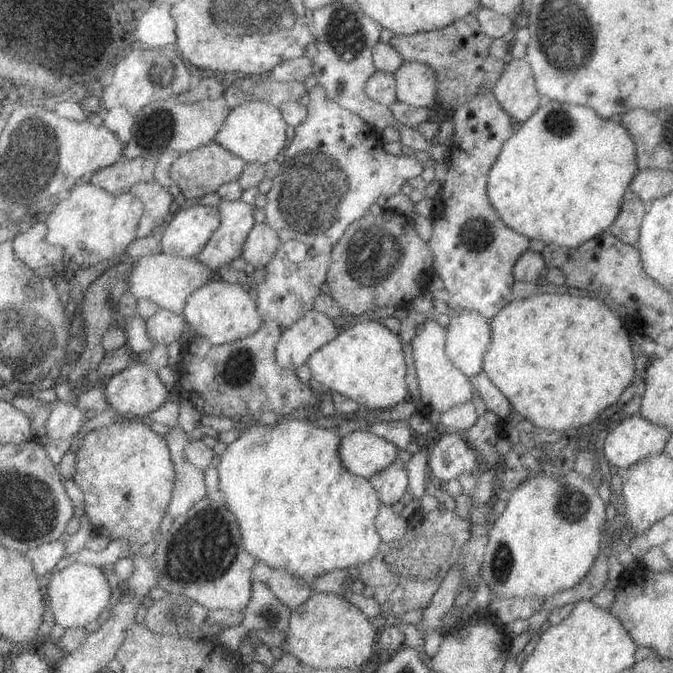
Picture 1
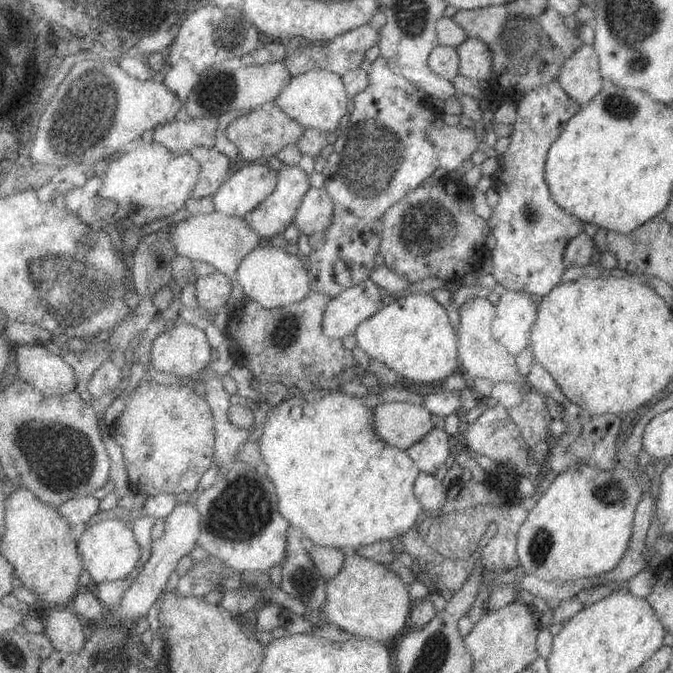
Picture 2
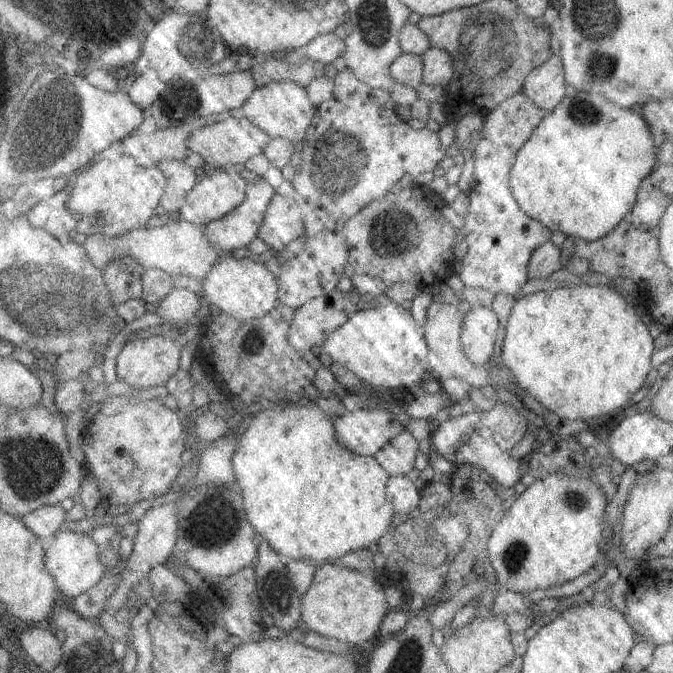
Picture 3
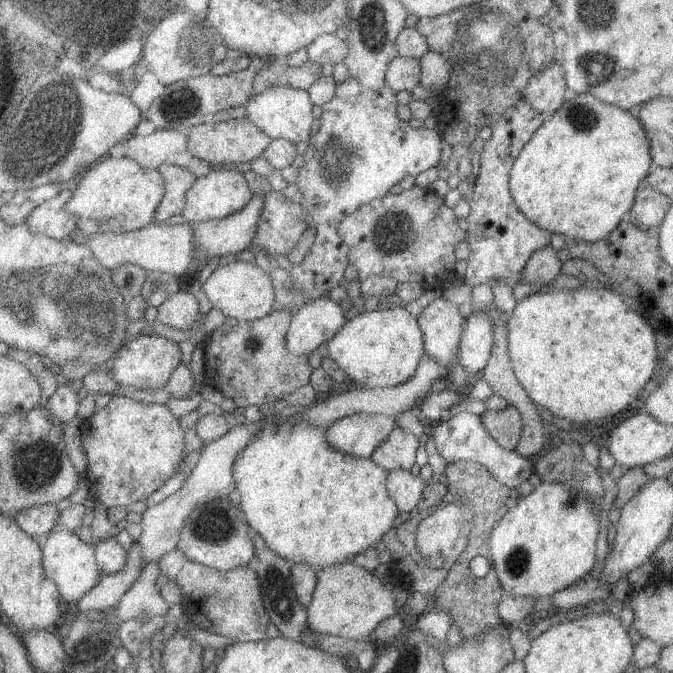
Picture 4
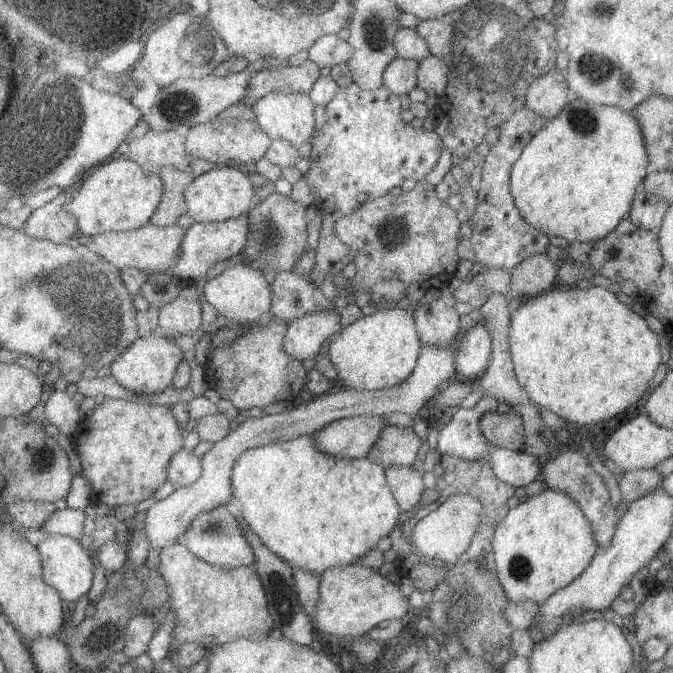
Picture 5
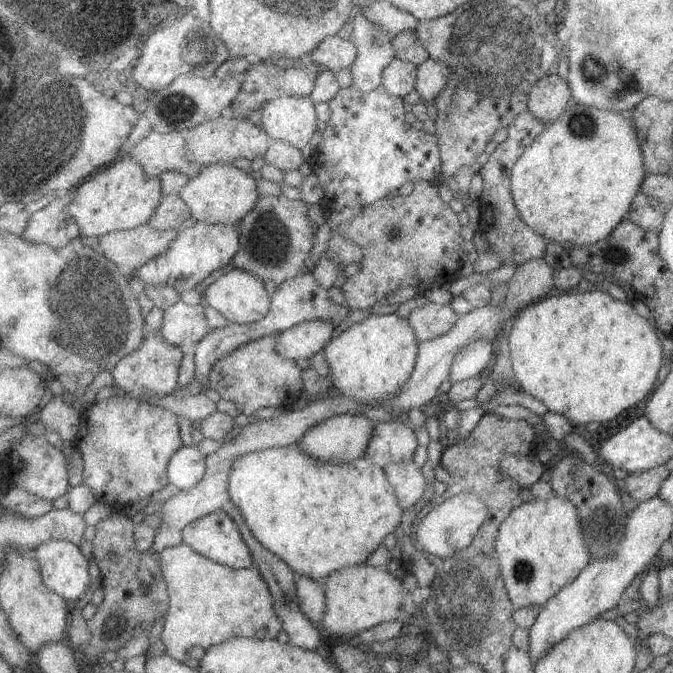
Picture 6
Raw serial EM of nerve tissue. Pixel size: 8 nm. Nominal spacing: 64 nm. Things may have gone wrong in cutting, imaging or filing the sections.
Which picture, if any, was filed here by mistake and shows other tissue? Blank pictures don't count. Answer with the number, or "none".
none

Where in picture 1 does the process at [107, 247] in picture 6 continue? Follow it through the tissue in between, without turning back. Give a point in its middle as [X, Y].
[170, 281]

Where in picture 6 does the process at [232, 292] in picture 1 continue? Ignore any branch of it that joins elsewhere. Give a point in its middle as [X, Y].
[240, 297]

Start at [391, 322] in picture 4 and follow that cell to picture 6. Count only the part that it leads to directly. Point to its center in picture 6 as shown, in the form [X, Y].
[373, 361]

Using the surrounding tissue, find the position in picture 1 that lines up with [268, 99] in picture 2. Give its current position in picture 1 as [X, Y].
[207, 137]

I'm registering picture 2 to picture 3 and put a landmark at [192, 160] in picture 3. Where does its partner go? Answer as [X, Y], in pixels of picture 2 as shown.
[226, 151]

